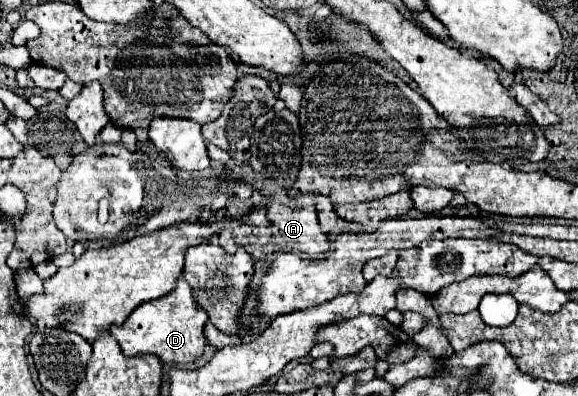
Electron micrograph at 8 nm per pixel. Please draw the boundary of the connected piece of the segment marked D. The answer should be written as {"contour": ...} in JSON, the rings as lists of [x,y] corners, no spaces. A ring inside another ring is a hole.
{"contour":[[[179,277],[177,287],[171,293],[135,307],[123,325],[111,327],[111,335],[127,355],[153,353],[163,363],[191,363],[203,353],[203,347],[207,345],[207,339],[203,335],[205,323],[207,313],[193,299],[189,283]]]}

